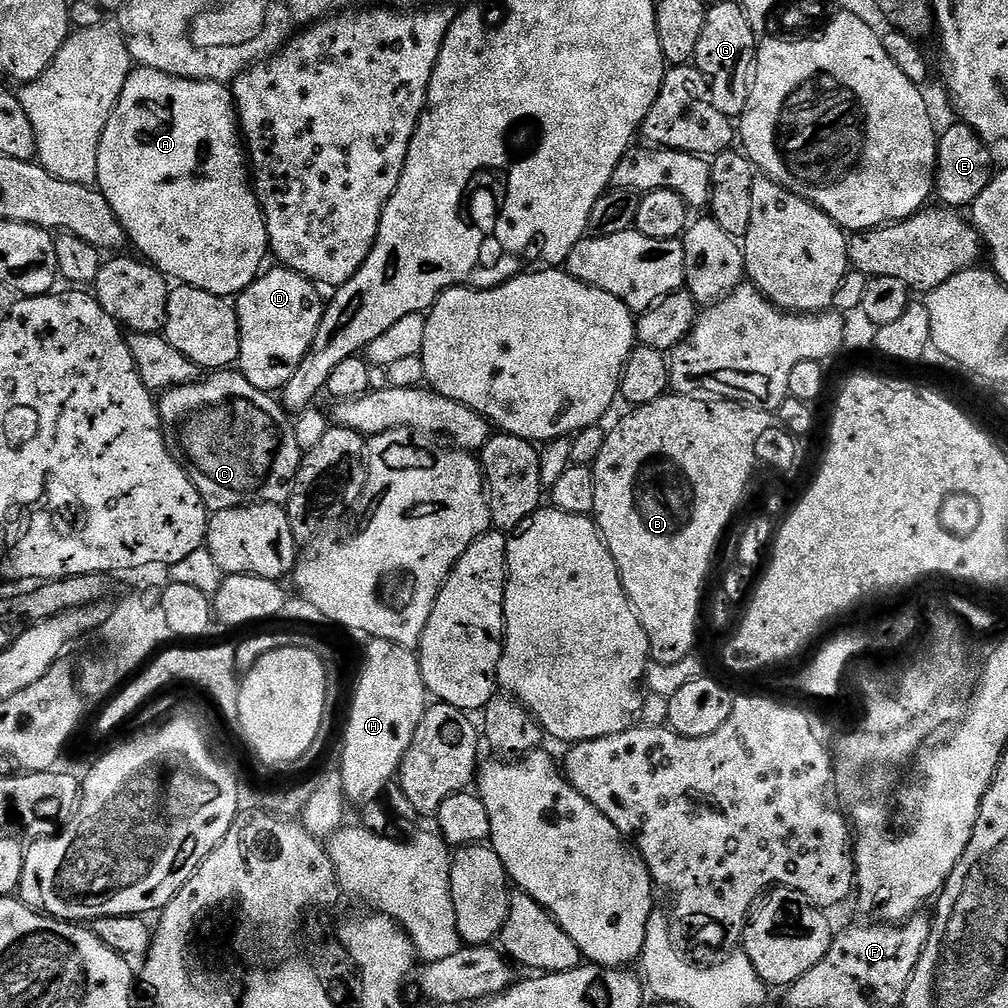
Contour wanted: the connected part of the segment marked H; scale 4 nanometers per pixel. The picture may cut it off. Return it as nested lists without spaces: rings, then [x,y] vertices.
[[[372,640],[369,645],[368,653],[364,656],[364,669],[360,672],[360,681],[356,684],[356,693],[352,696],[348,725],[344,728],[344,753],[338,761],[344,794],[349,801],[379,797],[379,792],[385,787],[384,792],[397,779],[402,758],[406,750],[410,750],[410,742],[418,730],[418,722],[422,722],[424,709],[430,704],[430,693],[424,686],[420,661],[415,651],[389,640]]]

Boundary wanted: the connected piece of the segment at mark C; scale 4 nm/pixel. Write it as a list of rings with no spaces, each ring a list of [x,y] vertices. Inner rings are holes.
[[[216,370],[197,380],[195,384],[168,389],[167,392],[159,397],[158,407],[160,409],[160,422],[164,430],[164,438],[168,442],[168,447],[174,450],[180,463],[183,464],[188,472],[188,477],[194,482],[198,494],[202,494],[204,505],[208,507],[209,513],[230,510],[231,508],[241,508],[244,504],[287,505],[292,493],[292,487],[294,486],[294,478],[300,469],[302,449],[298,446],[298,434],[296,433],[293,417],[273,393],[263,392],[254,386],[250,386],[248,379],[239,370]]]

